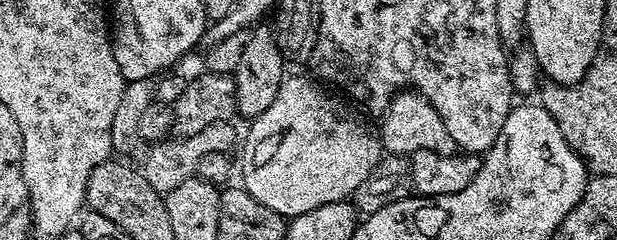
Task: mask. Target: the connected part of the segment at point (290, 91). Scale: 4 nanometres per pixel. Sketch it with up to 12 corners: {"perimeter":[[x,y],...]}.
{"perimeter":[[293,74],[239,175],[286,217],[348,200],[381,140]]}

